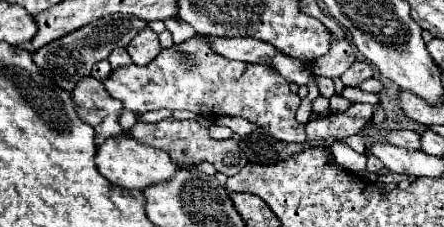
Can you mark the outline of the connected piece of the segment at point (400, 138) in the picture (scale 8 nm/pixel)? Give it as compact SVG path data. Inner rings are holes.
M400 129L400 131L388 131L386 141L396 145L396 147L404 147L404 149L420 149L420 133L410 131L410 129Z

